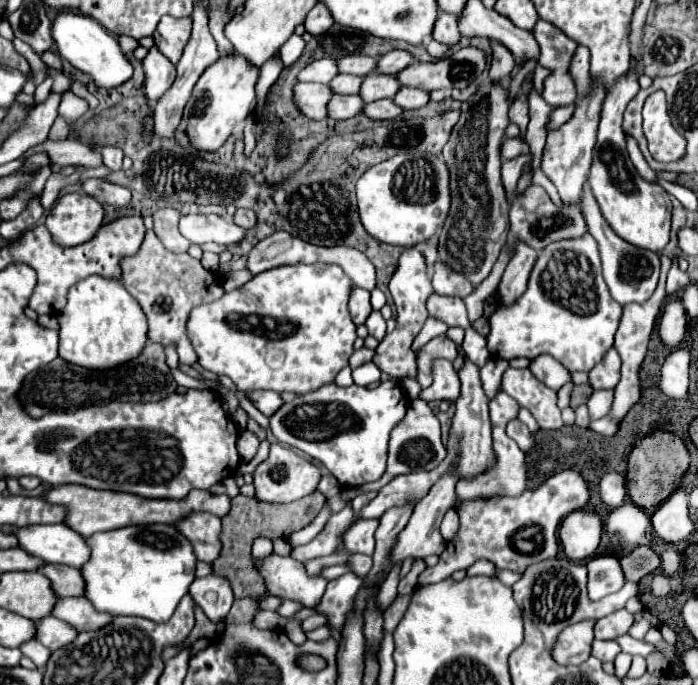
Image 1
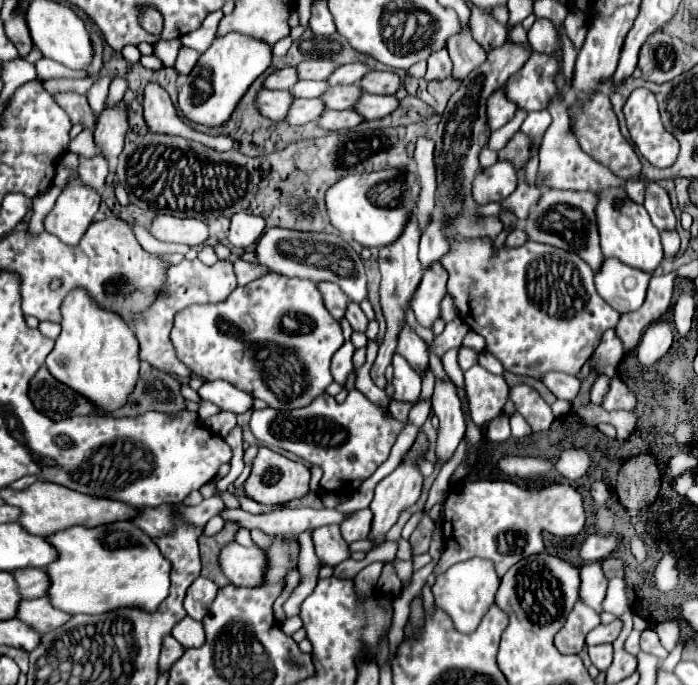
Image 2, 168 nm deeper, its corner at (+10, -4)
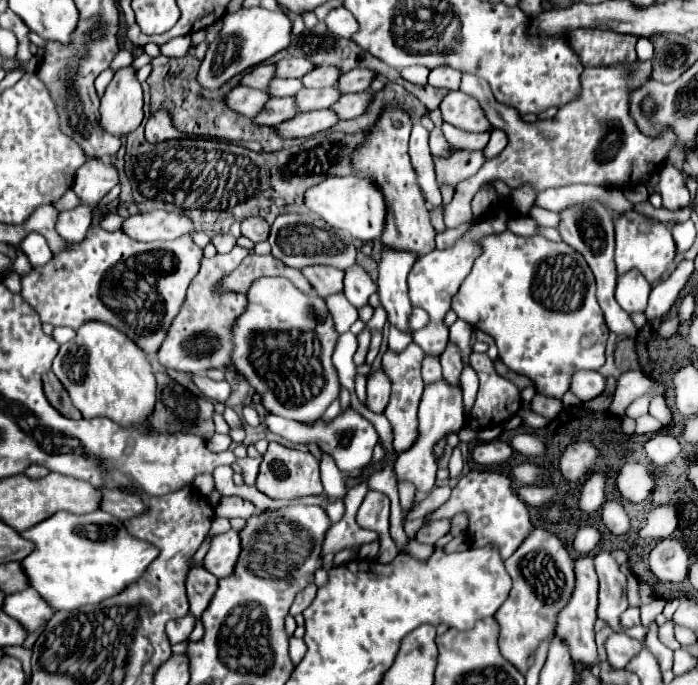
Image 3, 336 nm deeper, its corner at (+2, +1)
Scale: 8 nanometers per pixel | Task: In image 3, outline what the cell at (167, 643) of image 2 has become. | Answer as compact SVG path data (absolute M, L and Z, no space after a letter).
M186 615L182 619L176 619L176 621L168 621L166 625L166 635L170 639L172 645L176 643L182 643L182 641L188 641L190 633L192 633L192 627L194 627L194 615Z

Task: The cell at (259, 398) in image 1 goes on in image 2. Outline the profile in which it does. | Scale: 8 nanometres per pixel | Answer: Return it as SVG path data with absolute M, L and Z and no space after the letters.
M224 380L204 382L200 386L200 398L234 414L242 414L248 408L252 408L252 396L248 396L246 392L240 392L238 388L234 388Z

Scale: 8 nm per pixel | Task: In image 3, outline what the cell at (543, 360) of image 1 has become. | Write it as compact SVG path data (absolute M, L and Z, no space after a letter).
M576 371L570 381L570 391L580 399L580 401L590 401L598 397L604 391L606 377L602 377L598 371Z

